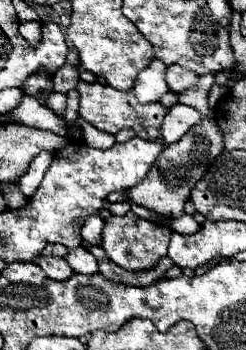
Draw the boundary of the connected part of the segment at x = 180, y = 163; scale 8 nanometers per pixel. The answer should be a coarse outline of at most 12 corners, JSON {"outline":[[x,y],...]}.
{"outline":[[215,76],[177,94],[203,120],[163,148],[129,202],[183,216],[207,160],[223,152],[207,104]]}

